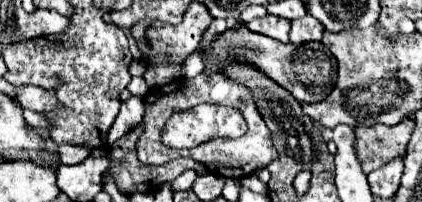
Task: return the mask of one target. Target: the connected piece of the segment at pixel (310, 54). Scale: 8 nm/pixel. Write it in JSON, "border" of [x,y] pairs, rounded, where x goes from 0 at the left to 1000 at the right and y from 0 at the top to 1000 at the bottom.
{"border":[[[578,114],[569,124],[569,144],[531,153],[507,203],[502,243],[488,262],[488,312],[507,312],[517,332],[531,332],[536,292],[564,292],[564,302],[607,322],[640,391],[649,391],[664,431],[682,441],[711,510],[754,510],[768,480],[777,480],[777,460],[796,421],[796,361],[801,361],[796,292],[777,252],[777,233],[768,233],[758,203],[720,213],[720,223],[692,223],[692,213],[673,223],[616,163],[592,163]]]}

